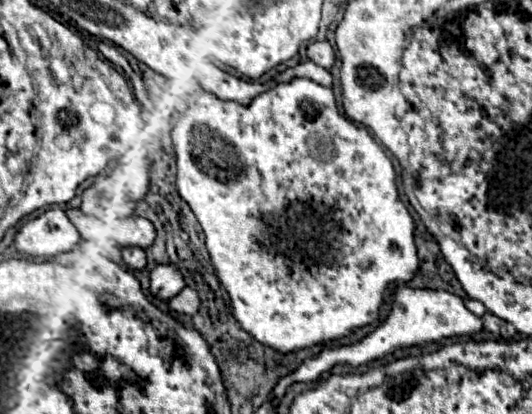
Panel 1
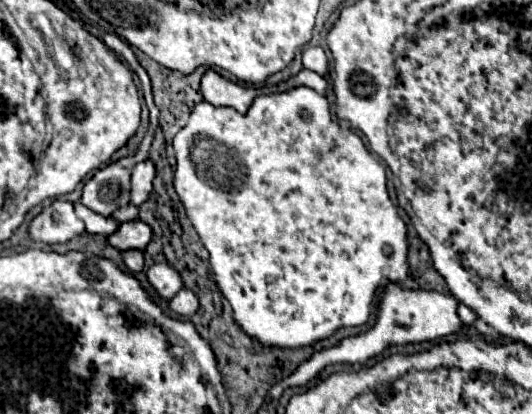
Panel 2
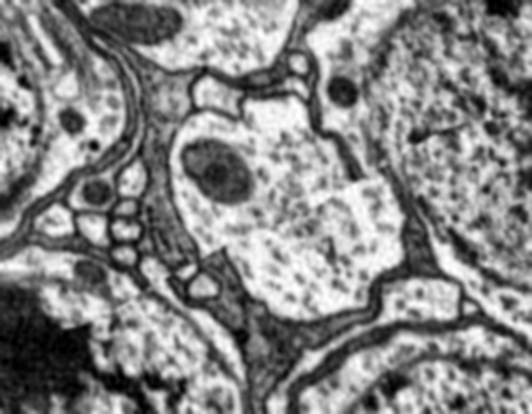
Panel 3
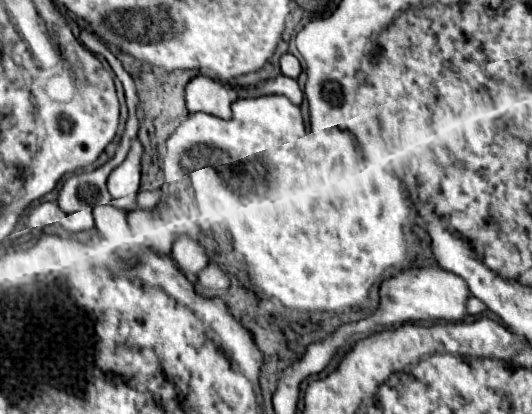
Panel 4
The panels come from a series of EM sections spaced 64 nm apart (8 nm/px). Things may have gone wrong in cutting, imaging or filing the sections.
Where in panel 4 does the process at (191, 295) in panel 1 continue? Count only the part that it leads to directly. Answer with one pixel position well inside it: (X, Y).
(212, 277)

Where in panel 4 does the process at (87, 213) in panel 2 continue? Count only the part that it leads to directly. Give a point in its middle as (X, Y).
(112, 223)

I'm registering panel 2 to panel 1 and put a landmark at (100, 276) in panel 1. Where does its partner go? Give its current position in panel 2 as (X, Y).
(100, 284)

